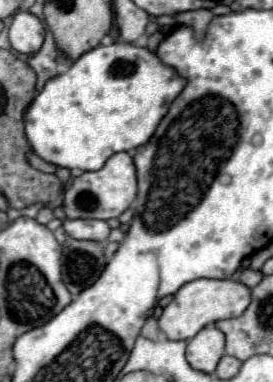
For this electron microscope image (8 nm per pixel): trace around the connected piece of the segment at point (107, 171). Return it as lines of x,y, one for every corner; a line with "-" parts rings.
114,153
100,171
86,171
64,191
62,209
66,219
112,219
120,217
136,199
136,169
128,153

